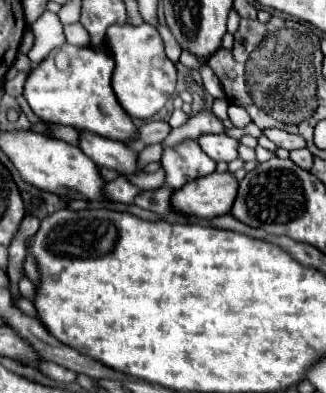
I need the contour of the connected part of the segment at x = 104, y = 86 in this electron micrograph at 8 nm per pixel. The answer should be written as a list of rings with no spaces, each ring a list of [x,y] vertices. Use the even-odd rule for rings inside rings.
[[[65,44],[52,50],[37,68],[31,70],[25,80],[23,96],[31,110],[45,122],[65,124],[77,130],[89,130],[111,140],[131,138],[137,128],[131,116],[117,102],[115,92],[111,88],[113,66],[115,62],[107,50],[91,46],[77,48]]]

